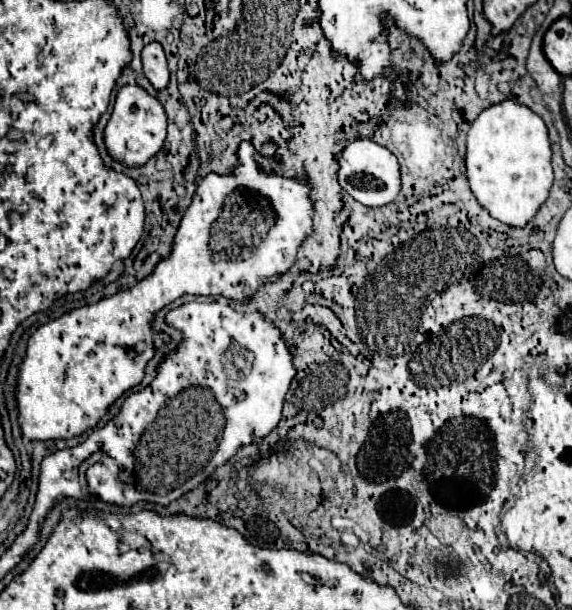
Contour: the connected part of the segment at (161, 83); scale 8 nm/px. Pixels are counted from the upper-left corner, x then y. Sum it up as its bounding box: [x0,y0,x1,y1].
[141,43,169,91]

